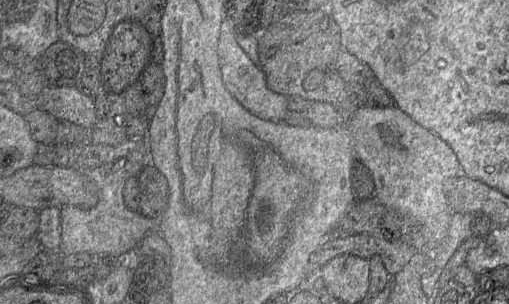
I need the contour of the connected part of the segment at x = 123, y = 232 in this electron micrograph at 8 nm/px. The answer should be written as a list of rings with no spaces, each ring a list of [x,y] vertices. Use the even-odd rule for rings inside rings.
[[[117,160],[112,168],[79,169],[85,176],[92,179],[99,188],[99,201],[91,209],[84,210],[72,205],[60,208],[61,244],[59,253],[68,256],[87,252],[94,256],[110,255],[124,258],[120,263],[128,263],[134,271],[138,266],[137,246],[151,231],[158,230],[159,221],[146,218],[139,211],[129,210],[123,199],[125,182],[129,172],[124,169],[125,160]]]

